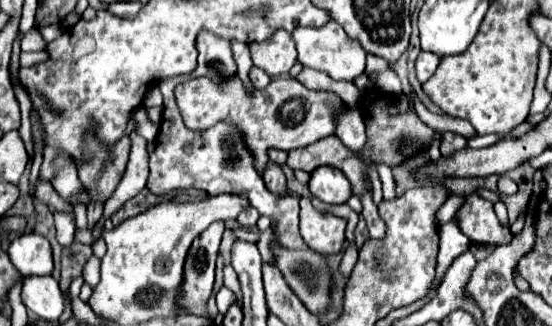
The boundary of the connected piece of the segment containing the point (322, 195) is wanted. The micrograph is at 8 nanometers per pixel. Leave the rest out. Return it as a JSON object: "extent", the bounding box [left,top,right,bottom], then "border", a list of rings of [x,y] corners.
{"extent":[310,167,352,205],"border":[[[318,167],[310,177],[310,193],[328,205],[342,205],[352,197],[348,177],[336,167]]]}

